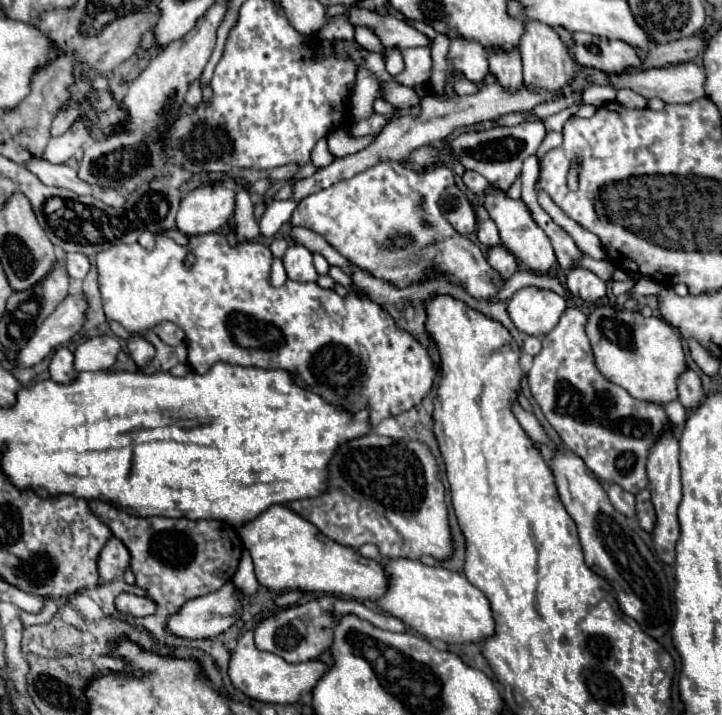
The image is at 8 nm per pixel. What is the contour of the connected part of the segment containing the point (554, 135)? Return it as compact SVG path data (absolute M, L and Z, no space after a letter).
M550 132L548 136L546 136L546 140L542 142L542 146L538 148L538 152L536 152L536 156L538 156L538 160L542 160L542 156L550 150L550 148L556 148L558 144L562 144L563 137L560 132Z

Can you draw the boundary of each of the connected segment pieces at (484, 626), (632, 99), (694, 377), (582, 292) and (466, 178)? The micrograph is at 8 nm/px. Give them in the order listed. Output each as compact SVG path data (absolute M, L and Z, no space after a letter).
M388 558L382 562L384 574L390 580L386 594L376 600L378 608L406 622L414 632L428 640L444 642L482 642L494 632L494 620L486 596L472 586L464 574L442 566L426 566L420 560Z
M618 90L618 96L616 96L616 100L622 104L622 106L626 106L626 108L646 108L646 100L642 98L642 96L638 96L636 92L632 92L632 90Z
M686 370L678 382L678 402L688 410L688 412L696 412L700 408L700 404L704 402L706 394L702 390L700 384L700 376L694 370Z
M572 268L566 278L566 286L572 296L580 296L584 300L598 300L606 294L606 282L588 268Z
M466 170L464 176L462 176L462 182L464 182L466 188L472 190L476 196L482 196L482 192L484 192L486 186L488 186L488 180L486 180L482 174L474 172L474 170Z

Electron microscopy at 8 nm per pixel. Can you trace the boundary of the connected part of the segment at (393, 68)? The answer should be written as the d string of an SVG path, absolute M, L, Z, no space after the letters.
M394 48L394 50L390 50L390 52L388 52L386 70L388 70L392 76L396 76L396 74L400 74L400 72L404 70L404 60L402 60L402 54L400 54L400 50L398 50L398 48Z

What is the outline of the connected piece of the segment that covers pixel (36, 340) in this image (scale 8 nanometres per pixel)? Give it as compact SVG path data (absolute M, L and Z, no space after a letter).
M82 294L68 296L34 332L24 348L16 352L16 366L28 368L44 360L54 348L68 342L84 324L86 300Z

